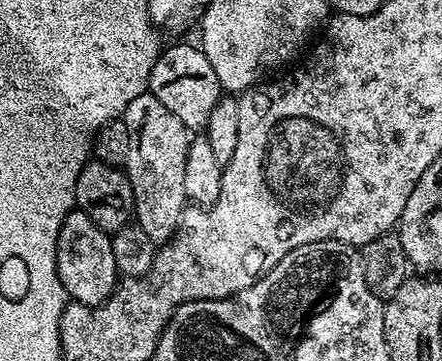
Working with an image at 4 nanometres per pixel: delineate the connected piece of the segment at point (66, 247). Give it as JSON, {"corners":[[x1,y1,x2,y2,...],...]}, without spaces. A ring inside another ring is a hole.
{"corners":[[80,209,69,212,57,238,57,272,62,288,70,300,104,303,109,297,110,289,117,286,119,272,115,257,110,251,110,240,110,232,99,229,99,225,95,225,91,217,87,217,87,213],[81,283,97,283,97,287,81,287]]}

